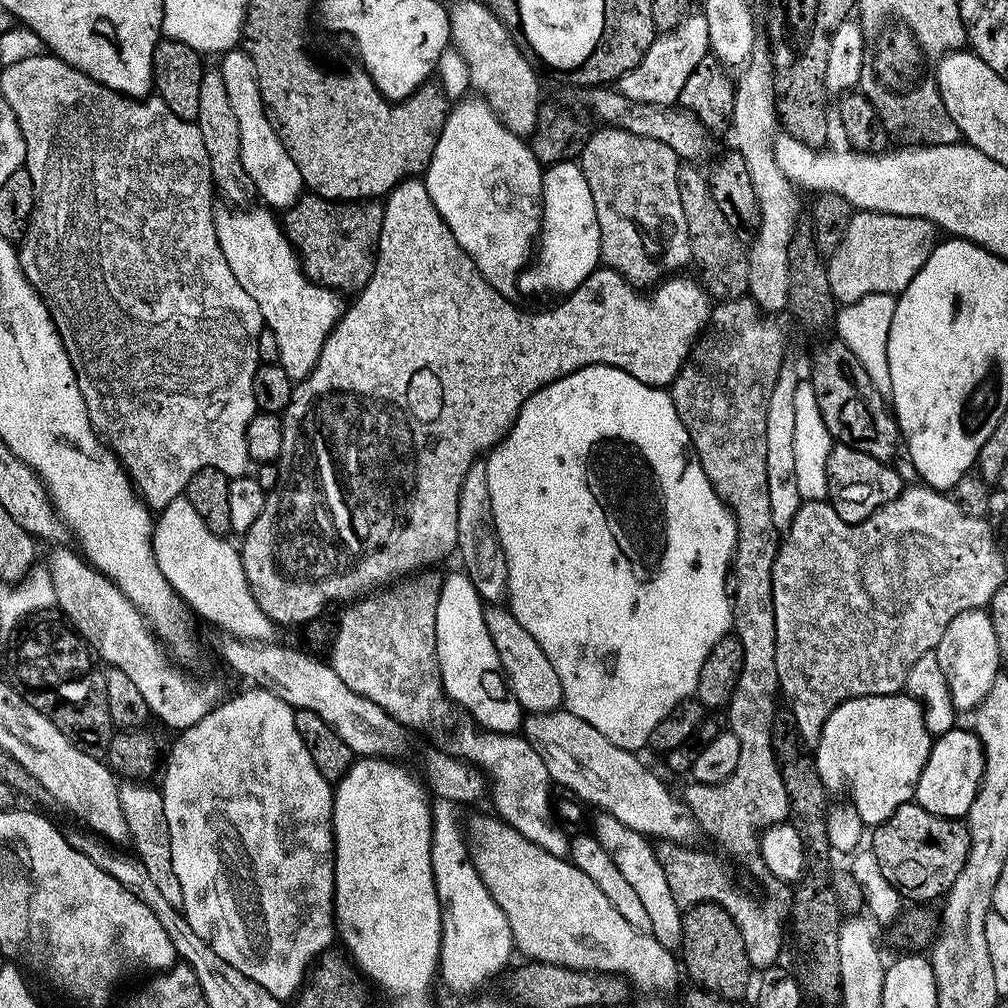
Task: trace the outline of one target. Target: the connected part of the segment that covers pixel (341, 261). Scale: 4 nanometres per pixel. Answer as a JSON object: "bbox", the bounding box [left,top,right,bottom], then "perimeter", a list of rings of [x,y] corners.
{"bbox":[282,194,384,294],"perimeter":[[[315,194],[301,195],[287,209],[282,227],[296,249],[310,280],[341,294],[364,287],[376,265],[376,247],[382,234],[384,205],[375,199],[363,202],[327,200]]]}

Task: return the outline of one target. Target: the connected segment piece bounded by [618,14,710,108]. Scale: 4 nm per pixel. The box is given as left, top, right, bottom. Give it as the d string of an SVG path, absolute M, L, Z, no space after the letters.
M689 14L672 32L657 35L642 62L618 82L618 90L639 104L653 104L659 108L675 105L682 94L682 86L686 86L686 78L694 74L698 62L702 62L709 52L706 18L703 14Z

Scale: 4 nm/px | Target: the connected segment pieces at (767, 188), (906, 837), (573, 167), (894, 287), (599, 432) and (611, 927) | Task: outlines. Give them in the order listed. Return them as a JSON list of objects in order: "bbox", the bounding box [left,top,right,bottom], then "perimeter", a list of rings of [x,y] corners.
[{"bbox":[727,47,801,314],"perimeter":[[[757,47],[748,61],[734,98],[732,118],[727,125],[729,149],[742,154],[750,170],[750,182],[754,182],[754,194],[760,203],[760,231],[750,244],[748,261],[750,262],[750,282],[747,295],[766,314],[784,312],[788,307],[788,294],[793,291],[788,251],[792,239],[798,233],[796,223],[800,220],[801,193],[790,178],[782,174],[778,165],[772,163],[766,142],[773,125],[778,121],[775,94],[775,74],[769,49]]]},{"bbox":[870,802,970,902],"perimeter":[[[915,802],[898,806],[870,833],[870,849],[878,858],[882,877],[908,902],[939,901],[954,878],[962,874],[962,866],[966,866],[966,858],[970,854],[970,834],[963,819],[930,814]]]},{"bbox":[518,163,601,294],"perimeter":[[[579,163],[553,164],[545,171],[544,199],[538,255],[534,263],[520,273],[518,288],[521,293],[524,291],[567,294],[574,291],[591,272],[595,272],[601,263],[600,231],[594,210],[594,198],[590,198],[590,186]]]},{"bbox":[826,211,938,305],"perimeter":[[[853,211],[840,244],[826,260],[829,290],[841,305],[853,304],[875,292],[905,292],[937,243],[938,228],[926,218]]]},{"bbox":[486,364,736,753],"perimeter":[[[595,364],[586,366],[542,390],[538,390],[522,406],[514,426],[508,435],[487,453],[486,463],[488,466],[488,482],[490,490],[490,502],[493,503],[494,526],[497,528],[497,537],[500,539],[502,550],[505,551],[506,562],[509,564],[509,582],[506,604],[514,614],[514,618],[542,646],[542,654],[550,658],[550,666],[554,666],[554,671],[558,673],[558,682],[562,682],[564,691],[564,704],[568,706],[580,706],[576,704],[596,704],[596,716],[594,723],[602,734],[612,737],[617,742],[622,742],[629,752],[639,753],[640,747],[648,744],[650,734],[670,710],[674,710],[676,704],[681,704],[683,700],[689,699],[695,693],[698,686],[698,674],[702,670],[702,662],[715,649],[721,640],[725,639],[733,631],[732,627],[732,602],[730,599],[730,565],[732,563],[732,551],[736,545],[736,519],[732,517],[732,511],[722,502],[722,498],[714,490],[710,478],[706,478],[706,470],[696,461],[696,452],[692,449],[690,434],[686,434],[686,426],[682,426],[682,418],[678,418],[678,410],[674,410],[674,402],[671,395],[665,389],[651,388],[638,378],[626,374],[626,370],[618,370],[614,366],[605,364]]]},{"bbox":[470,814,678,992],"perimeter":[[[489,814],[489,816],[476,816],[472,820],[472,832],[470,828],[470,859],[478,870],[486,890],[490,890],[490,894],[494,898],[494,902],[498,902],[502,914],[506,914],[506,922],[510,922],[510,930],[512,931],[512,943],[519,955],[521,952],[524,958],[527,958],[529,961],[541,964],[557,964],[563,968],[572,968],[575,972],[606,972],[615,974],[626,978],[629,985],[636,987],[637,984],[644,992],[664,992],[667,988],[675,986],[676,968],[678,972],[677,957],[675,960],[672,957],[675,955],[669,949],[663,948],[649,933],[640,932],[634,926],[630,926],[630,922],[626,922],[626,918],[622,918],[622,914],[618,914],[618,910],[614,910],[614,902],[610,902],[610,898],[606,898],[606,894],[602,890],[598,890],[595,882],[590,878],[586,878],[586,874],[582,874],[582,870],[578,870],[578,866],[573,864],[571,859],[555,856],[554,854],[546,854],[546,850],[542,850],[542,846],[534,846],[534,842],[522,838],[522,834],[518,834],[518,830],[514,830],[509,824],[505,824],[503,820],[492,814]]]}]

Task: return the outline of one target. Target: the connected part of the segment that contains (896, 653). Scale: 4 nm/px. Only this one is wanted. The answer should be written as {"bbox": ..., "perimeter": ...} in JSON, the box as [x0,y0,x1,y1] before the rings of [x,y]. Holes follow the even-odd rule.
{"bbox":[774,482,1006,746],"perimeter":[[[912,482],[903,488],[886,506],[882,506],[870,518],[866,518],[861,524],[847,524],[834,511],[827,499],[804,500],[800,509],[794,514],[790,526],[786,529],[786,535],[781,539],[780,549],[774,558],[774,566],[777,570],[784,568],[784,560],[832,560],[829,564],[808,564],[803,568],[796,564],[792,568],[793,584],[779,585],[774,594],[774,630],[776,631],[776,665],[778,666],[778,678],[780,679],[780,691],[783,699],[788,699],[790,719],[796,725],[796,733],[805,745],[815,746],[822,734],[823,724],[840,703],[848,699],[862,698],[866,695],[894,695],[905,687],[905,680],[910,674],[910,668],[922,654],[935,649],[950,622],[960,612],[969,612],[972,608],[984,608],[991,604],[992,595],[998,590],[998,586],[1006,583],[1004,576],[1004,560],[998,541],[993,533],[991,523],[985,517],[971,517],[966,514],[951,495],[943,491],[930,488],[923,482]],[[803,572],[808,575],[812,584],[803,584]],[[804,596],[820,597],[816,600],[816,609],[808,608],[808,600]]]}

